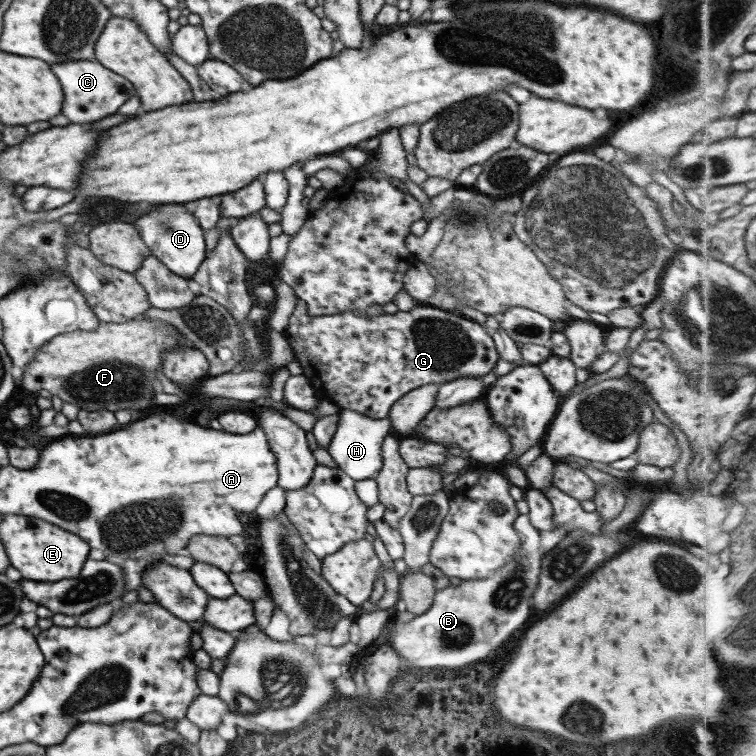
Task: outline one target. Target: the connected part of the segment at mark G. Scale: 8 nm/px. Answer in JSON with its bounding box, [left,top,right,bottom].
[282,298,499,420]

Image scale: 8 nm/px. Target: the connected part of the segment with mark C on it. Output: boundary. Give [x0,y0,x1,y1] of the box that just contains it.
[52,60,136,124]

